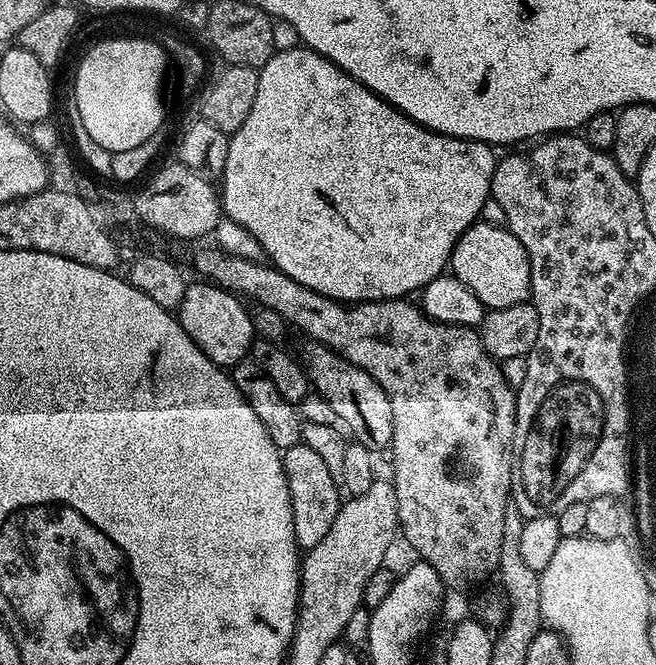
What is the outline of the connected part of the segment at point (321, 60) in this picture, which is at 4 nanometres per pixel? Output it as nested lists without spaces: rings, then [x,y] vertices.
[[[299,46],[284,51],[277,51],[270,59],[264,63],[263,68],[259,69],[260,77],[258,78],[258,94],[254,98],[254,106],[250,110],[250,114],[246,114],[246,122],[242,122],[242,126],[238,131],[231,133],[228,142],[228,153],[226,154],[226,166],[222,177],[222,185],[224,184],[224,192],[222,188],[222,212],[229,220],[233,220],[238,226],[242,226],[256,239],[260,244],[261,253],[277,268],[282,274],[286,274],[290,278],[294,278],[294,282],[302,282],[302,286],[306,286],[310,290],[320,292],[324,296],[328,296],[332,300],[341,302],[367,302],[369,300],[398,300],[401,298],[411,297],[413,294],[419,293],[434,278],[438,278],[449,267],[452,251],[458,242],[458,238],[462,238],[462,234],[467,228],[472,227],[481,219],[480,211],[484,208],[484,203],[489,203],[492,194],[492,179],[494,178],[494,170],[496,169],[497,153],[494,154],[493,145],[483,144],[481,140],[463,140],[462,138],[454,138],[453,136],[443,136],[437,132],[433,132],[431,128],[423,128],[418,122],[414,122],[404,112],[399,112],[393,104],[388,104],[381,96],[374,94],[362,82],[358,82],[350,74],[342,71],[334,62],[330,62],[324,56],[313,52],[311,48]]]

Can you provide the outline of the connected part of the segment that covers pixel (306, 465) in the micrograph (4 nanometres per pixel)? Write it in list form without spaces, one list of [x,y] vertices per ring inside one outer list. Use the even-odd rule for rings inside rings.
[[[301,442],[283,449],[282,455],[292,503],[294,538],[301,549],[307,550],[318,546],[318,542],[330,534],[330,526],[334,526],[334,518],[338,518],[342,503],[342,488],[334,482],[330,469],[322,463],[322,457],[315,450],[310,450],[310,446]]]

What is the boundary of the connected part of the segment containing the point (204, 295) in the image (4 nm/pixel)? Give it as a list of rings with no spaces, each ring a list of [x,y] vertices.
[[[211,282],[189,283],[178,309],[178,323],[184,332],[205,352],[215,364],[231,366],[239,364],[252,351],[254,320],[240,303],[239,295],[226,288],[218,288]]]

